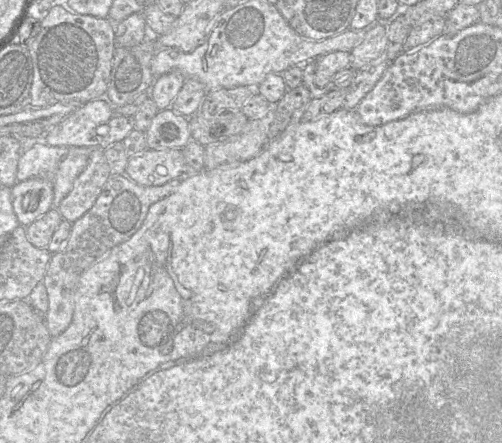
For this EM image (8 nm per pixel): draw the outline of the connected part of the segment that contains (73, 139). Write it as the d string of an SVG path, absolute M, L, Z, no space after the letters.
M106 99L87 102L54 126L45 136L45 143L55 147L99 148L102 135L108 133L108 121L113 115L114 107Z

